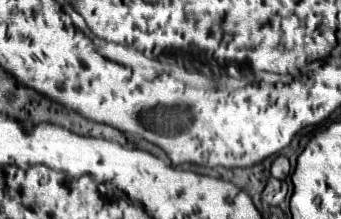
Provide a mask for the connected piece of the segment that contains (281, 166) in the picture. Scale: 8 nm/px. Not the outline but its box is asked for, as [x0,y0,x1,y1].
[272,156,290,180]

